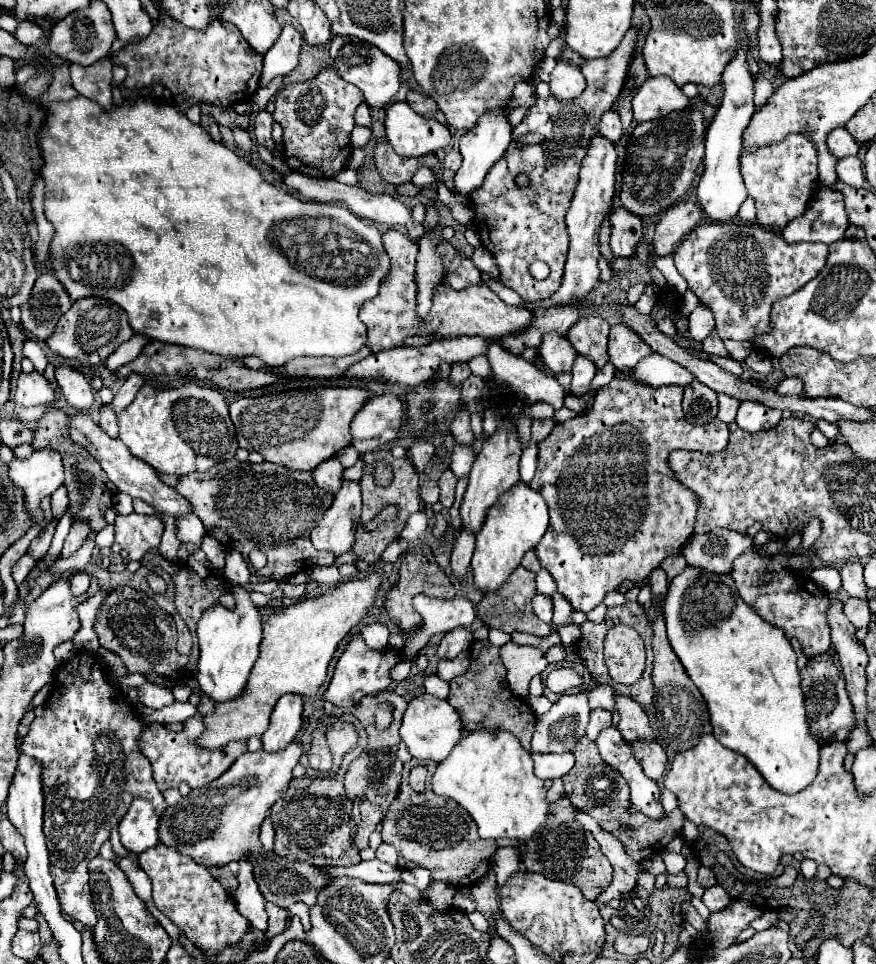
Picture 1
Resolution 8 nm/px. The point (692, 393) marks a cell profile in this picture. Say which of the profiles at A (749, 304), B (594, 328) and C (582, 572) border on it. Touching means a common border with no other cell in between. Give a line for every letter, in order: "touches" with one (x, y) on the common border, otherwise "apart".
A: apart
B: apart
C: touches (684, 413)

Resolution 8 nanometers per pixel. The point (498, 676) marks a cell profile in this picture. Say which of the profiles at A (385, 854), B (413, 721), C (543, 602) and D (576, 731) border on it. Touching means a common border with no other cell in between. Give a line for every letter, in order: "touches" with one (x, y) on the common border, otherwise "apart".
A: apart
B: touches (457, 712)
C: apart
D: touches (532, 734)

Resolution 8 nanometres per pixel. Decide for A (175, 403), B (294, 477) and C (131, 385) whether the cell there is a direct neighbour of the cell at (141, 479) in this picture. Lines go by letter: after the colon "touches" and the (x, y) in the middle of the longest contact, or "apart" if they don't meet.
A: touches (136, 457)
B: touches (184, 497)
C: apart

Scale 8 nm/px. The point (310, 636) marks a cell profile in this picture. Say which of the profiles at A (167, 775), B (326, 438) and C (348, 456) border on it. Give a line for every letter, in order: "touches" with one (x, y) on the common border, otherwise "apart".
A: touches (212, 748)
B: apart
C: apart

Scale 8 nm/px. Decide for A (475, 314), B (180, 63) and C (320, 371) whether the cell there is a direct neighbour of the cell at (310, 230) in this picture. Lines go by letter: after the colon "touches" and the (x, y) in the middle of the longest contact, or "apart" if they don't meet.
A: touches (378, 288)
B: touches (176, 106)
C: touches (331, 356)

